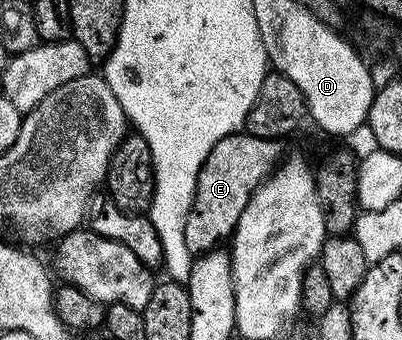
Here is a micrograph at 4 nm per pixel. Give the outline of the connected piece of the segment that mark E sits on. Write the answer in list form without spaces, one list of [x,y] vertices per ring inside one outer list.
[[[240,131],[230,133],[209,151],[201,171],[197,175],[195,198],[191,204],[185,225],[181,229],[183,245],[191,255],[210,253],[218,249],[232,236],[238,225],[241,213],[254,191],[280,164],[278,140],[270,137],[254,137],[251,133]]]

